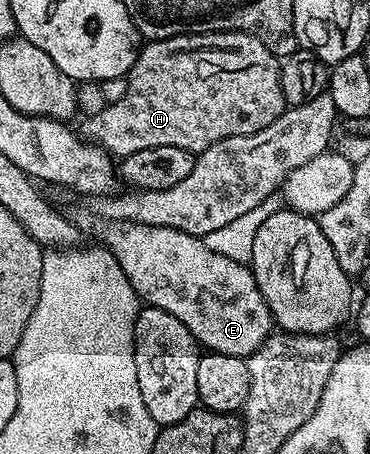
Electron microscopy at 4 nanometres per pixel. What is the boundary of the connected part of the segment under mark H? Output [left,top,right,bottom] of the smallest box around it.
[79,32,286,158]

